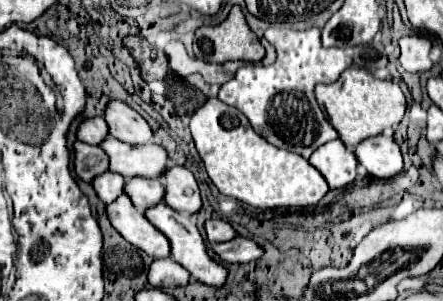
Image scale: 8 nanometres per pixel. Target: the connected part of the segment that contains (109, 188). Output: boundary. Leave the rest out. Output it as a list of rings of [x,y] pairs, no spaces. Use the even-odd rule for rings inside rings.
[[[111,171],[93,179],[93,187],[95,187],[99,199],[107,205],[113,203],[119,195],[123,195],[123,183],[127,183],[125,177],[117,175],[117,173],[111,173]]]

